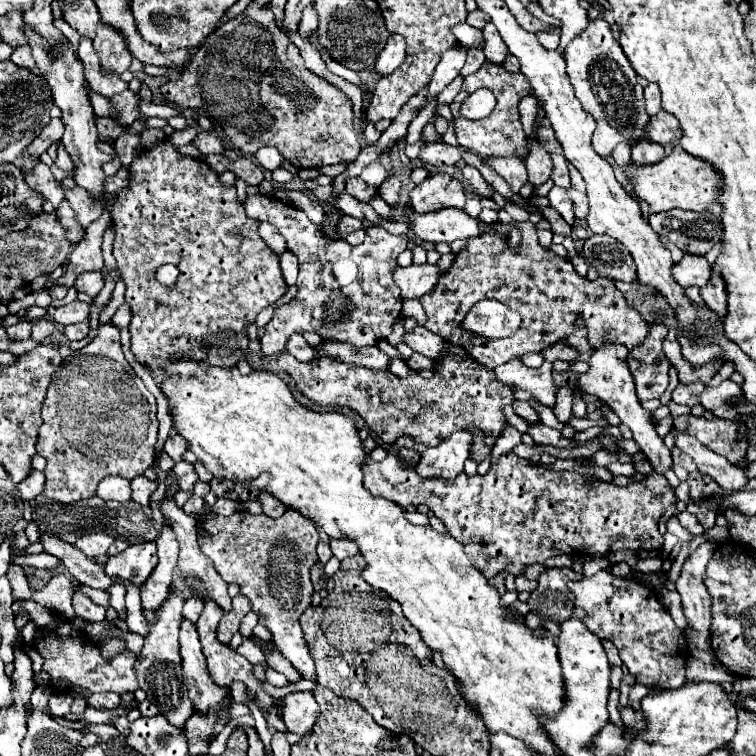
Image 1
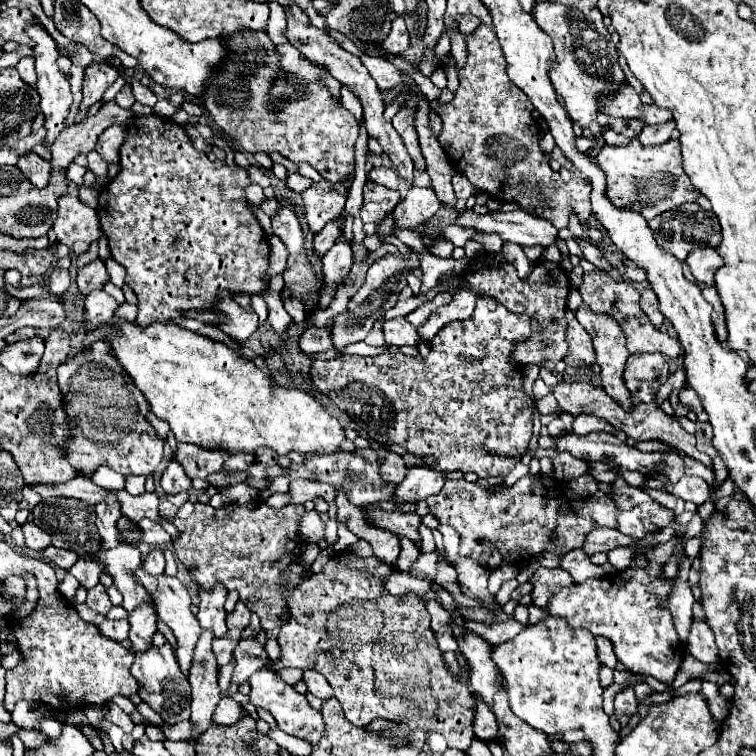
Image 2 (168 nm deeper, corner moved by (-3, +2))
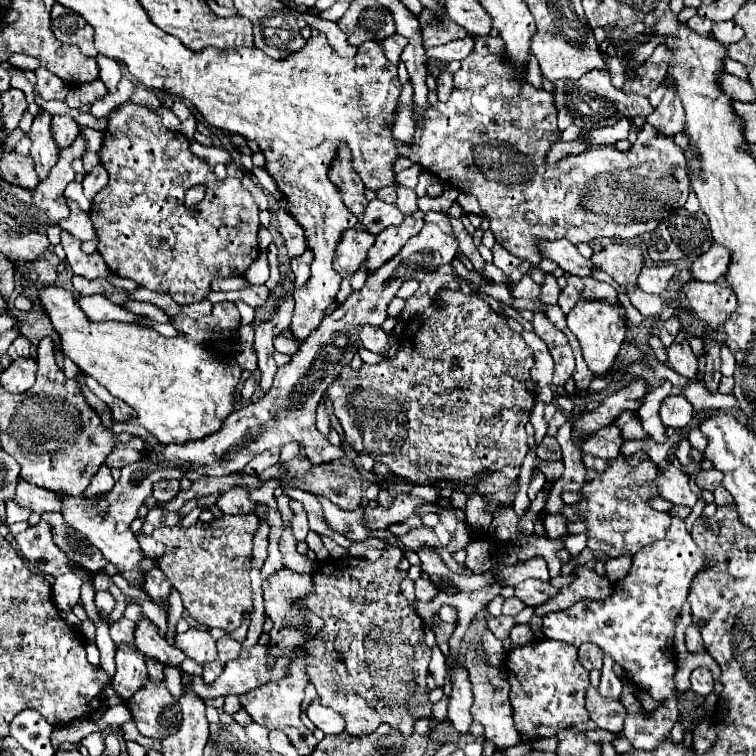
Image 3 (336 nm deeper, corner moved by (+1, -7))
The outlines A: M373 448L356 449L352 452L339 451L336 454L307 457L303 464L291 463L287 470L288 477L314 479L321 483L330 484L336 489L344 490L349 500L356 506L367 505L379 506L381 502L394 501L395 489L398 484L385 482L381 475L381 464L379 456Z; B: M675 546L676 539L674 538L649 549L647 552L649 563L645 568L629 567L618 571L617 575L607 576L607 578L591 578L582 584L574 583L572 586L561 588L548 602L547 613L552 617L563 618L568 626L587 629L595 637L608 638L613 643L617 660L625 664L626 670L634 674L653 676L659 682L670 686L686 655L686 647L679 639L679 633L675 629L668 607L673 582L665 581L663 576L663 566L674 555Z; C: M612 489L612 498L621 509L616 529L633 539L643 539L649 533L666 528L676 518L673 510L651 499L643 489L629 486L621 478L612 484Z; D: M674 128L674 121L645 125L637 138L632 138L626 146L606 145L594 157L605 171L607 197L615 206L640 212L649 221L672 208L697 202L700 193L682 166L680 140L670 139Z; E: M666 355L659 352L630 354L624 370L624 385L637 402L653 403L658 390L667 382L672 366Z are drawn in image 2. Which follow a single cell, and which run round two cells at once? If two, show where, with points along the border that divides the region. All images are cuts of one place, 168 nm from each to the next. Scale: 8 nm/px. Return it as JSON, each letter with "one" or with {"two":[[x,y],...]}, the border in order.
{"A":"one","B":"one","C":"one","D":{"two":[[636,138],[643,145],[654,146],[669,140]]},"E":"one"}

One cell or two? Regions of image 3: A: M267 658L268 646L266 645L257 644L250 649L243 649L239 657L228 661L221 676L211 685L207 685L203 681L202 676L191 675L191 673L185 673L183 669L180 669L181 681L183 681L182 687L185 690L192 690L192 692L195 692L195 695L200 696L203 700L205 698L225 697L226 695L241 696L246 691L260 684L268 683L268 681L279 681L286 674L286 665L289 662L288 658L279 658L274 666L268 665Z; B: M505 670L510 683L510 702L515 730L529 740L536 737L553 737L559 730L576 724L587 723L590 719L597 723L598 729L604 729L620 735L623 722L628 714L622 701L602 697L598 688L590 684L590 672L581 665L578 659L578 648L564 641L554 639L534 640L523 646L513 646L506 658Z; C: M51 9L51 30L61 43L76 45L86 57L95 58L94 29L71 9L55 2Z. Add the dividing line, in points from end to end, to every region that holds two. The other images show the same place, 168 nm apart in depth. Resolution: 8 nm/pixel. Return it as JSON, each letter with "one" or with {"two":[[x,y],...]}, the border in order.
{"A":"one","B":{"two":[[589,683],[585,690],[585,708],[590,718]]},"C":"one"}

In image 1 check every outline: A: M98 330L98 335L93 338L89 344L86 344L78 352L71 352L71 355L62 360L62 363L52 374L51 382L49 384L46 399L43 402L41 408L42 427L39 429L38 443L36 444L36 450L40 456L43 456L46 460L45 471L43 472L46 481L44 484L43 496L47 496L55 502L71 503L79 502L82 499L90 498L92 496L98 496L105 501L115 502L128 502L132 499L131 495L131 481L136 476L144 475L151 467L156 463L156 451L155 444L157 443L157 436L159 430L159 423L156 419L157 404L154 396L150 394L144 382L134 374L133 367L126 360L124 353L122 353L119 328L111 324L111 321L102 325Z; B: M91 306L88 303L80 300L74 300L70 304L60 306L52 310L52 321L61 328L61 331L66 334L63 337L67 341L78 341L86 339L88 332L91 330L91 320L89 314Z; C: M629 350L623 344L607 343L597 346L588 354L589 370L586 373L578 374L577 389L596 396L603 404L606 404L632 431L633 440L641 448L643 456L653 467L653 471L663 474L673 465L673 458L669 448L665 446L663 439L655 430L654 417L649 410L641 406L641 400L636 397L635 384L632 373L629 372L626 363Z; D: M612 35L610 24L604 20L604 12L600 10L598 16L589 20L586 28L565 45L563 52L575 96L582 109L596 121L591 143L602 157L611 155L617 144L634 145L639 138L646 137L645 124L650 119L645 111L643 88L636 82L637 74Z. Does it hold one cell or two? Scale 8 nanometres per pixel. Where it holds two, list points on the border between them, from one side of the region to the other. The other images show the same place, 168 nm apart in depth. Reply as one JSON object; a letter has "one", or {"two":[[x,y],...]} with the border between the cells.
{"A":{"two":[[130,481],[114,473],[106,475],[97,484],[95,494]]},"B":{"two":[[88,317],[75,323],[66,324],[61,328]]},"C":"one","D":"one"}

